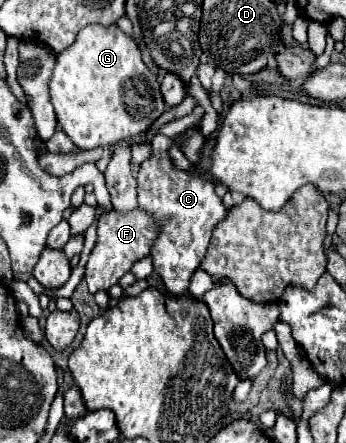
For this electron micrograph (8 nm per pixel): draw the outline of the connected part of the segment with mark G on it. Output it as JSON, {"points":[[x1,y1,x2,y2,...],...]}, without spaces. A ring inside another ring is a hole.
{"points":[[117,24,83,28,71,48,57,54,49,90,57,122,79,150,117,144,143,134,165,110,157,74,145,66,139,46]]}

